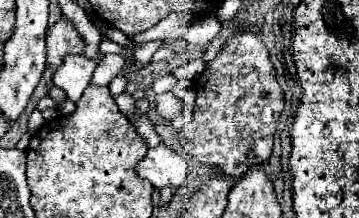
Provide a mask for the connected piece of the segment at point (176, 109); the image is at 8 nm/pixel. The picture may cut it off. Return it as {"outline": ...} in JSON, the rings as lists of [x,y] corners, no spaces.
{"outline":[[[170,91],[156,95],[156,105],[158,105],[158,113],[164,121],[174,121],[182,113],[182,101]]]}

